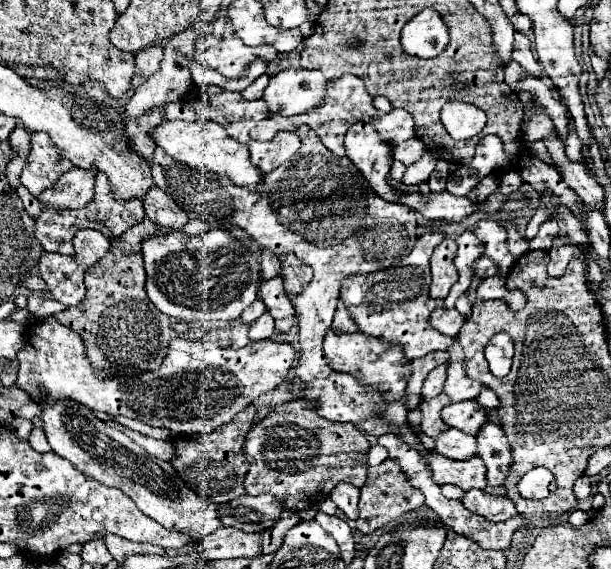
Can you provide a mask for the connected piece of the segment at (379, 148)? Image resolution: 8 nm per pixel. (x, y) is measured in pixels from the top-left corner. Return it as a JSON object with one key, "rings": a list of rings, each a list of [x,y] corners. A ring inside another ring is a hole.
{"rings":[[[355,124],[345,136],[347,158],[363,172],[371,188],[383,198],[393,200],[401,196],[399,190],[387,186],[387,174],[393,164],[393,150],[369,124]]]}

